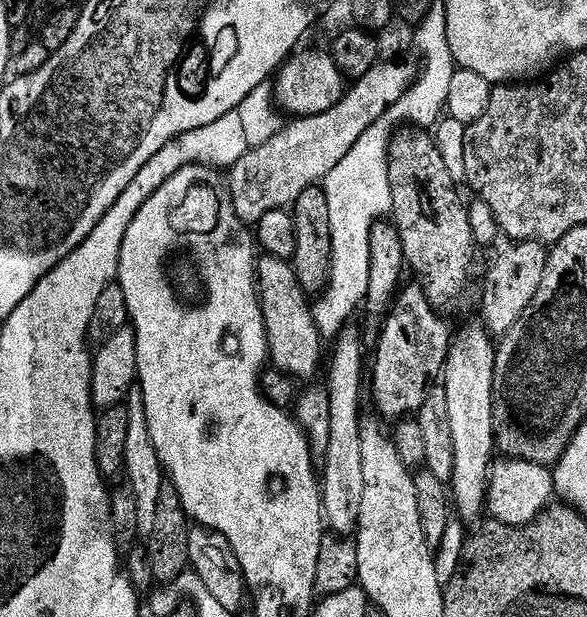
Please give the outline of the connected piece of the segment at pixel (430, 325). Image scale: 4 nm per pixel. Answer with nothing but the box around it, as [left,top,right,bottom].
[370,284,454,419]

